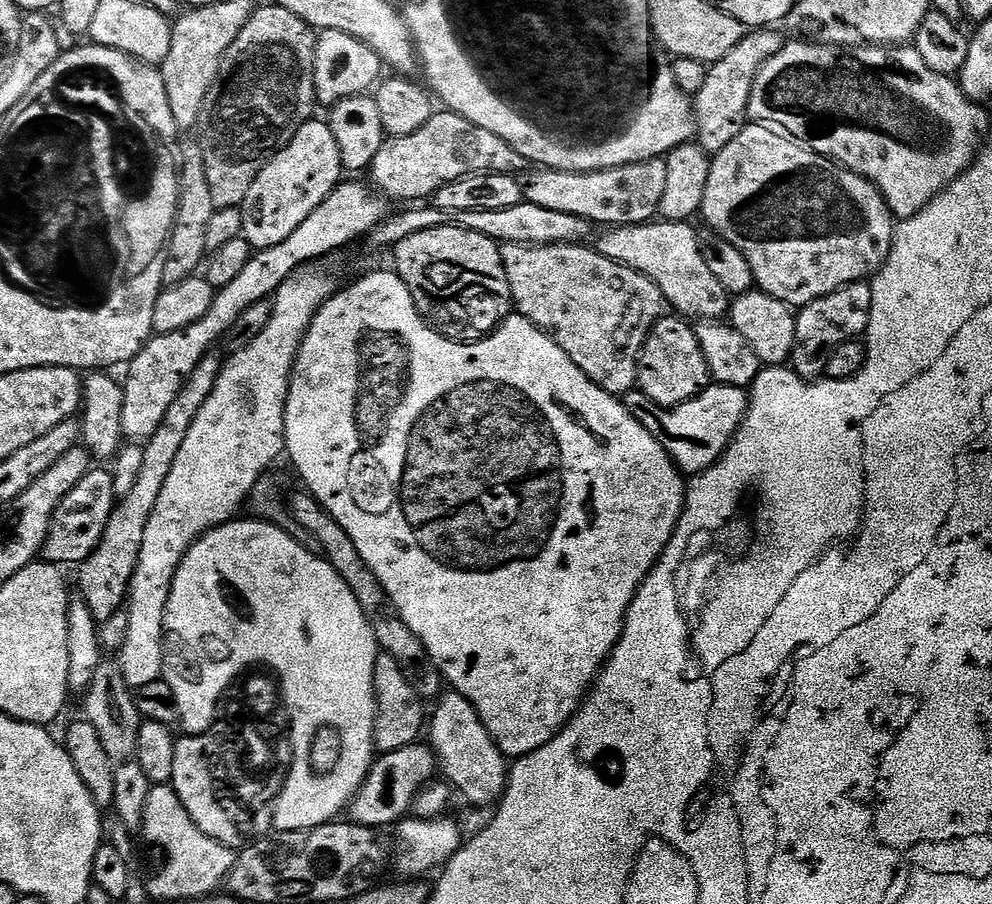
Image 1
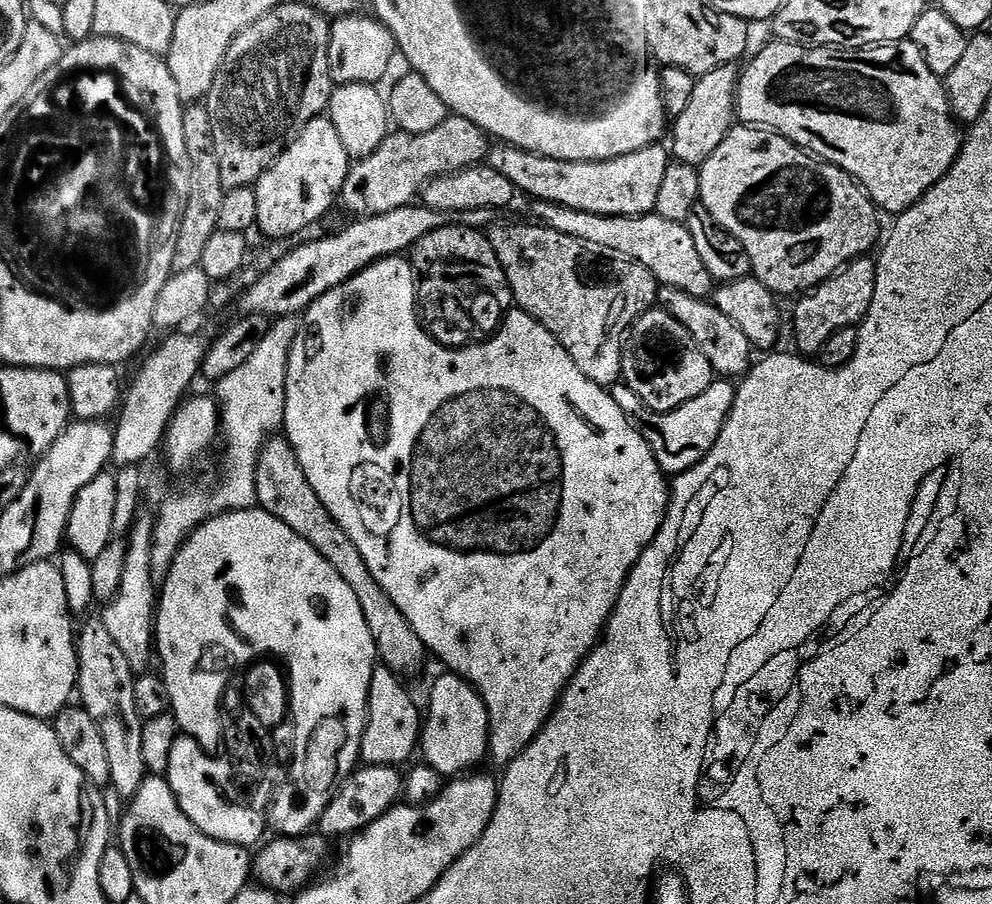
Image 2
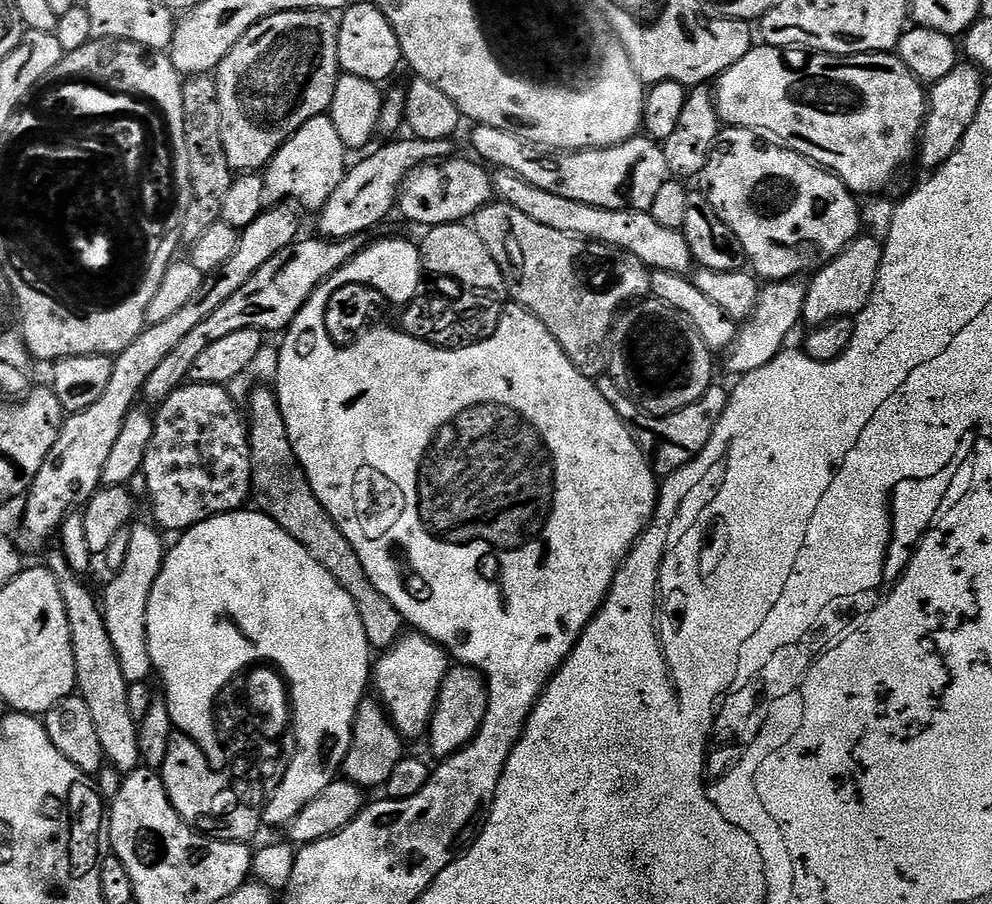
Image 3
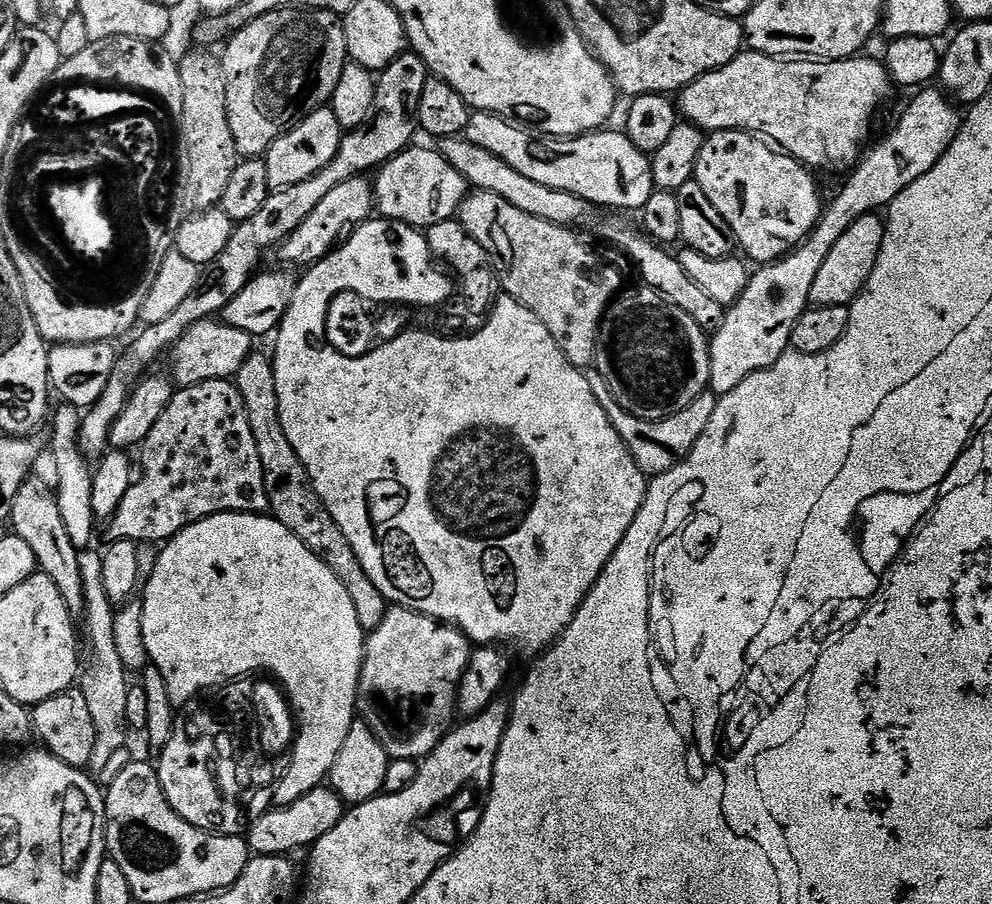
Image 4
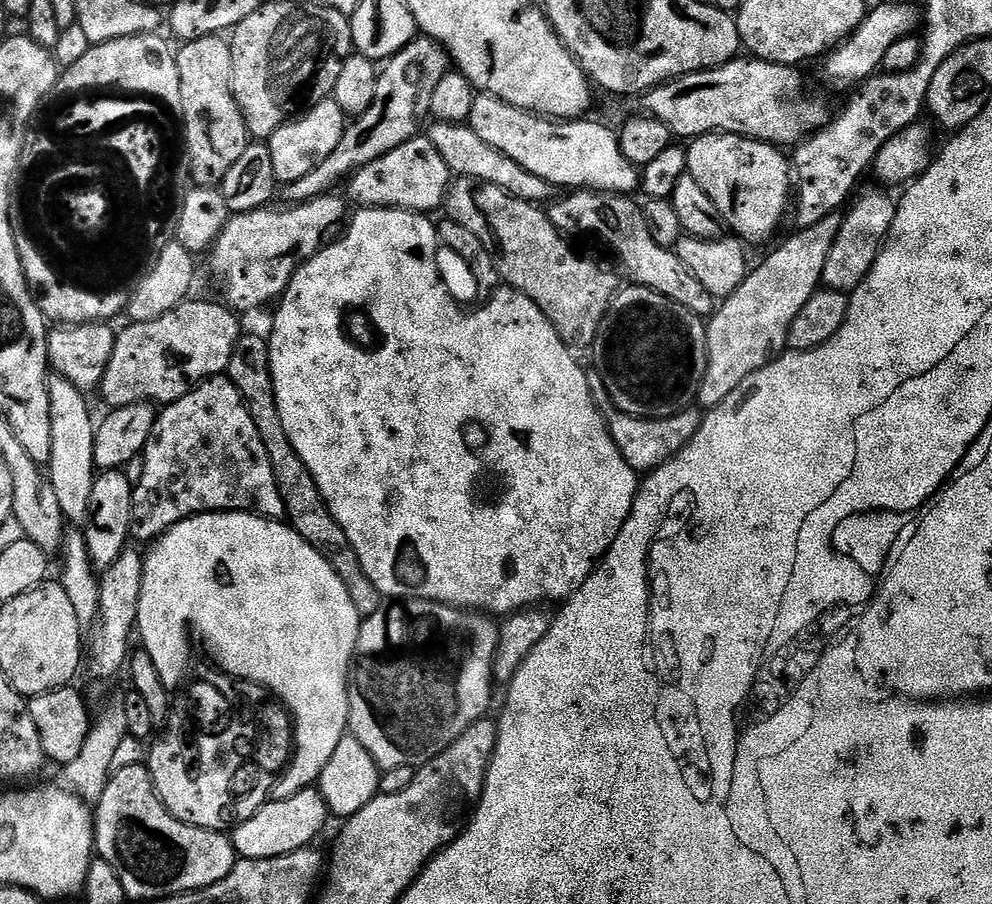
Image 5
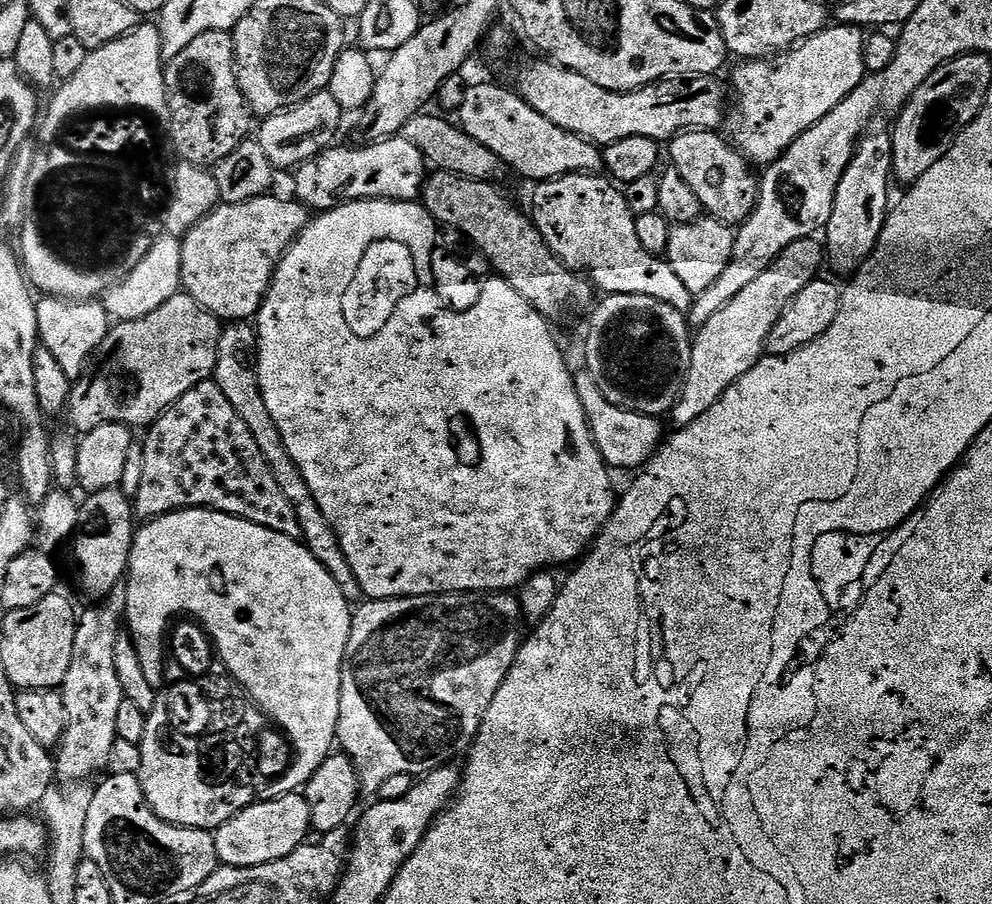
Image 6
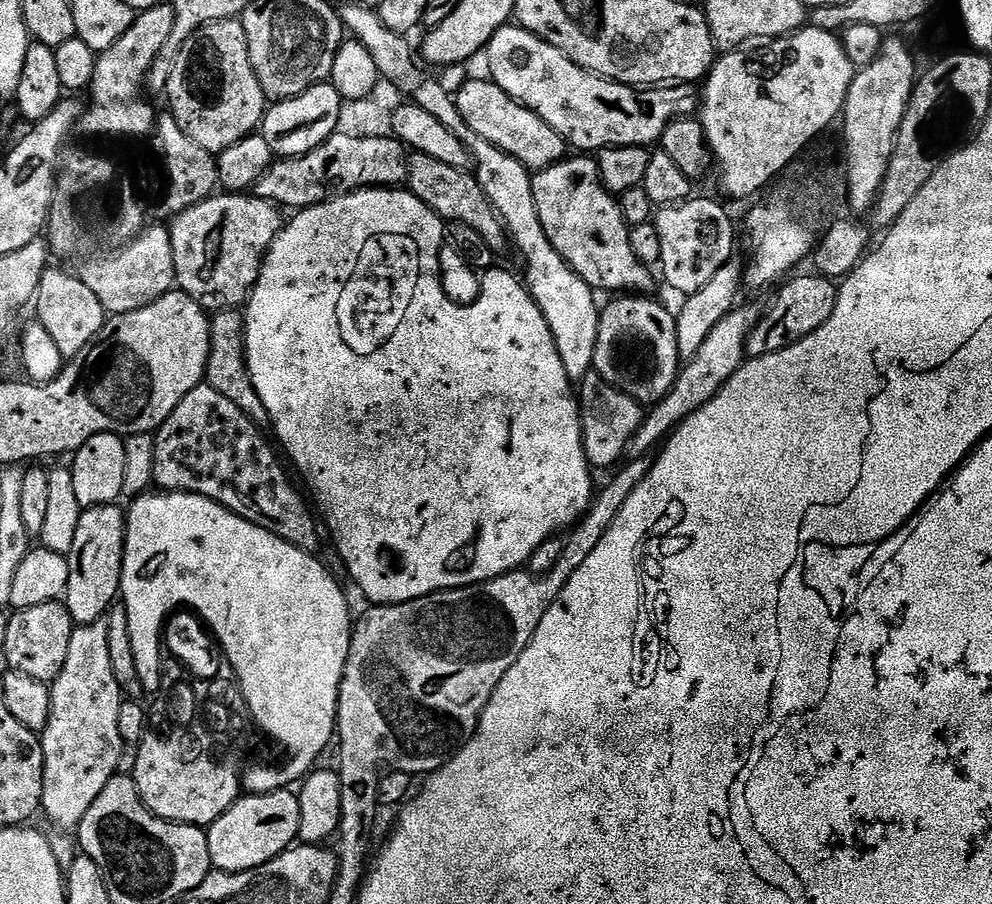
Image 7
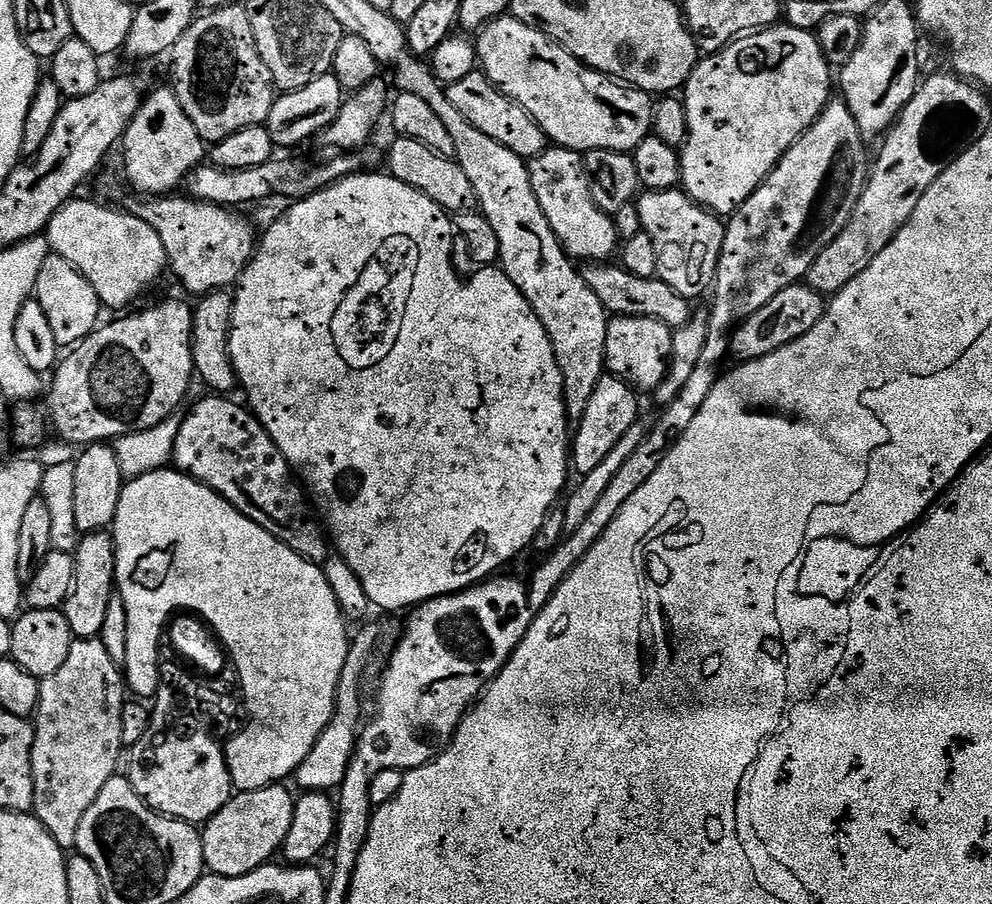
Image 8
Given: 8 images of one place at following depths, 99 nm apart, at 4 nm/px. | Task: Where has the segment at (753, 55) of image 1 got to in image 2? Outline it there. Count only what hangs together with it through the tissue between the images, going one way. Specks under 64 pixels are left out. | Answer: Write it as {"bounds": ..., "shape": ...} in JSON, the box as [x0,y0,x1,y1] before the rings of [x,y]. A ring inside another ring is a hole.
{"bounds":[670,64,741,166],"shape":[[[727,64],[697,79],[694,95],[690,97],[690,106],[686,106],[682,114],[674,117],[670,128],[670,152],[679,163],[699,166],[707,162],[710,154],[718,150],[718,146],[722,146],[726,134],[730,134],[738,120],[736,85],[740,82],[740,73],[741,69],[736,64]]]}

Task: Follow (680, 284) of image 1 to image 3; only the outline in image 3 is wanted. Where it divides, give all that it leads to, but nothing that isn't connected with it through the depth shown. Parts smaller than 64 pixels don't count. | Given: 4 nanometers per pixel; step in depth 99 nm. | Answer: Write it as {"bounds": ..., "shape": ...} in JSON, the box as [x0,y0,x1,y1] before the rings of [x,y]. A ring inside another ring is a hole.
{"bounds":[491,170,693,274],"shape":[[[496,170],[491,173],[491,178],[495,195],[503,203],[514,206],[514,210],[522,210],[526,218],[534,218],[534,222],[539,222],[541,226],[550,226],[550,230],[562,230],[571,236],[596,240],[599,244],[609,244],[626,250],[634,254],[650,270],[681,274],[693,271],[692,251],[683,231],[659,225],[658,222],[654,222],[651,212],[610,210],[590,206],[586,202],[574,202],[570,198],[562,198],[562,194],[550,194],[550,190],[538,190],[538,186],[530,186],[530,182],[526,182],[513,172]]]}

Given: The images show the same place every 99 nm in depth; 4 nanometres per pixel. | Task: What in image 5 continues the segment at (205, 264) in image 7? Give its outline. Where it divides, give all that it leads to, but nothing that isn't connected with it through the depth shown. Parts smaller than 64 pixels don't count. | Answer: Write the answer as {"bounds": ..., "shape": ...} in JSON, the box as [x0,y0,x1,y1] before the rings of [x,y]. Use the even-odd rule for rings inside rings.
{"bounds":[207,194,345,314],"shape":[[[325,194],[305,200],[303,204],[283,206],[284,208],[265,206],[255,208],[252,212],[235,213],[212,245],[207,257],[208,264],[224,291],[223,303],[233,312],[245,314],[244,312],[252,312],[255,308],[279,301],[301,264],[320,251],[326,240],[324,235],[340,219],[345,219],[345,201],[341,200],[336,194]]]}

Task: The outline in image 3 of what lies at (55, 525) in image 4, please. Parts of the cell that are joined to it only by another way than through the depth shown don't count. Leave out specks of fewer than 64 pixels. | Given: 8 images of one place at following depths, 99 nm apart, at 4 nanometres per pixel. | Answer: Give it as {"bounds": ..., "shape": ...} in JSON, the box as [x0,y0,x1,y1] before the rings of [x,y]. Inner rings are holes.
{"bounds":[46,550,141,772],"shape":[[[52,550],[47,553],[46,566],[54,574],[62,592],[62,602],[66,604],[66,618],[70,622],[70,642],[74,646],[74,666],[76,667],[76,687],[78,694],[90,706],[90,715],[98,730],[98,742],[102,742],[105,761],[120,771],[133,772],[141,767],[140,730],[138,722],[130,718],[128,705],[127,678],[123,676],[118,654],[107,634],[106,622],[101,612],[101,601],[83,584],[81,573],[75,572],[66,562],[63,552]]]}

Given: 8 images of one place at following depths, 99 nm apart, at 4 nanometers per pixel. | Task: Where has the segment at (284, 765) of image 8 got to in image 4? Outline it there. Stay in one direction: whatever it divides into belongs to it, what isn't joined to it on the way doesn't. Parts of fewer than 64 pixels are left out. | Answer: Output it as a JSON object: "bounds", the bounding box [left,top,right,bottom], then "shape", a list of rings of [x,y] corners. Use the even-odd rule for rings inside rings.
{"bounds":[142,512,366,805],"shape":[[[223,512],[202,518],[186,526],[159,549],[157,564],[142,588],[142,603],[142,634],[148,659],[151,667],[162,674],[172,704],[176,700],[188,700],[188,696],[198,694],[198,689],[203,685],[216,684],[216,680],[224,680],[224,676],[245,672],[248,668],[276,668],[276,672],[280,672],[280,676],[288,680],[288,688],[292,688],[292,697],[296,699],[296,708],[300,708],[300,733],[296,736],[294,746],[296,764],[292,764],[288,780],[278,785],[280,797],[275,800],[277,805],[293,804],[298,798],[302,798],[310,790],[321,787],[329,779],[334,762],[346,742],[346,734],[350,734],[352,721],[358,716],[360,671],[364,661],[366,633],[358,622],[358,614],[354,611],[354,602],[350,602],[350,594],[346,594],[346,586],[342,586],[340,579],[293,532],[286,530],[286,526],[282,526],[282,522],[278,522],[270,514]]]}

